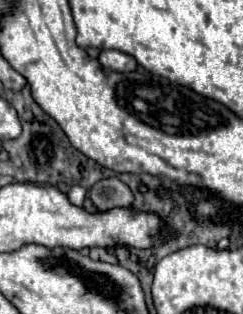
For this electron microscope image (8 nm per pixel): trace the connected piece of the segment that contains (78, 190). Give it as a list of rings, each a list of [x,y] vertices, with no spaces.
[[[73,186],[73,188],[67,192],[67,198],[69,198],[71,204],[75,204],[75,206],[83,206],[83,204],[85,204],[85,194],[87,194],[85,188],[81,188],[81,186]]]

